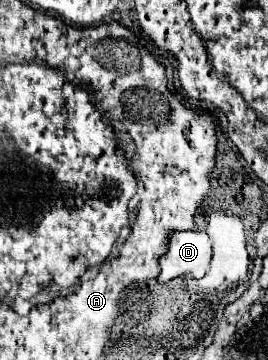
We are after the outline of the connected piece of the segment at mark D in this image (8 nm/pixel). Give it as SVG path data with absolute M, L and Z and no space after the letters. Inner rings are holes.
M178 231L170 235L168 251L162 255L160 263L166 263L158 275L160 283L192 273L202 277L208 271L212 259L212 243L204 231Z

